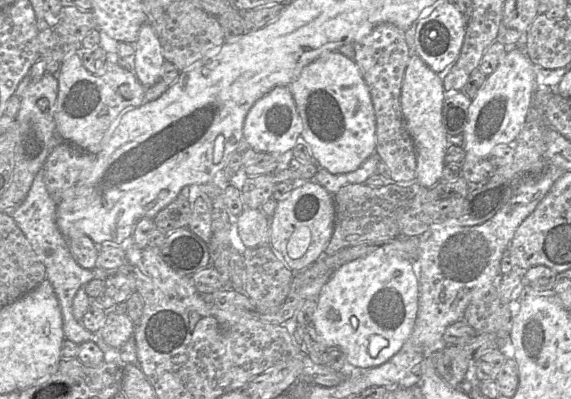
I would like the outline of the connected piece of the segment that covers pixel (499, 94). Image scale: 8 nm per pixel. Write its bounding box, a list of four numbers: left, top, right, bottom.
[463,46,537,158]

